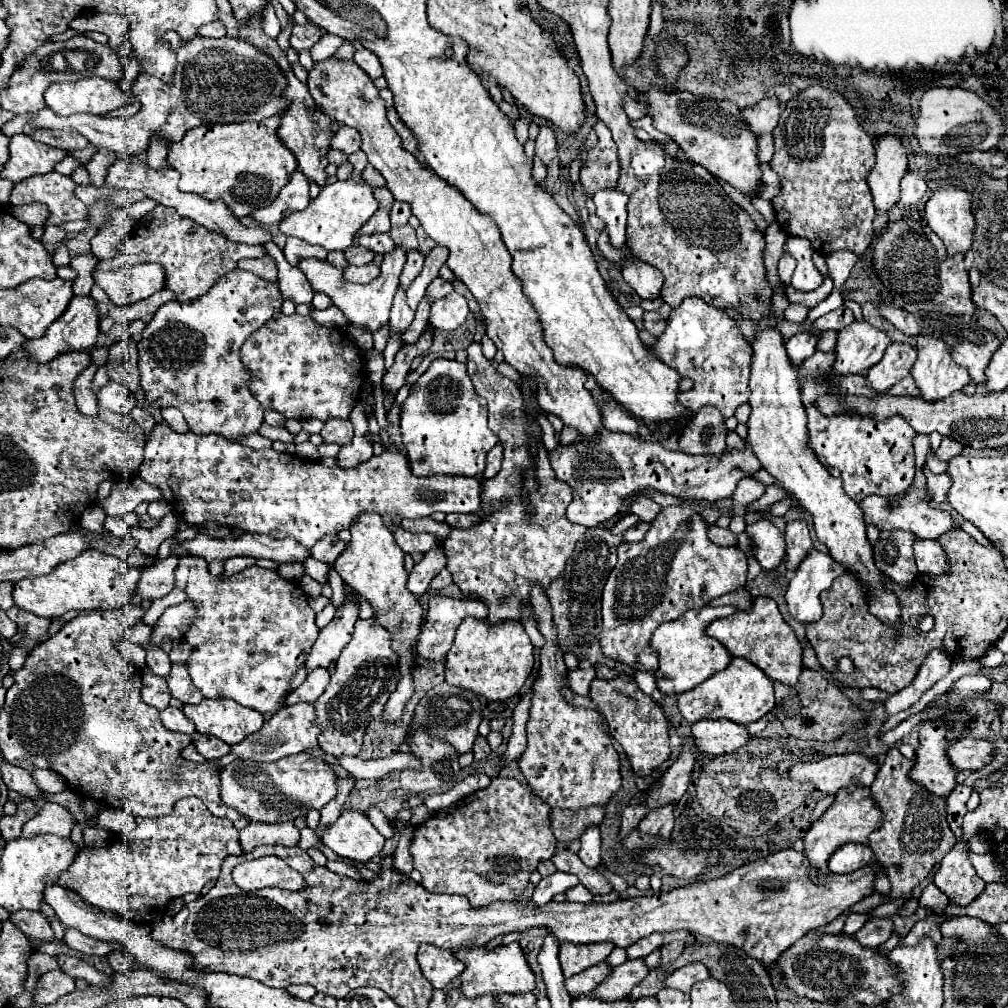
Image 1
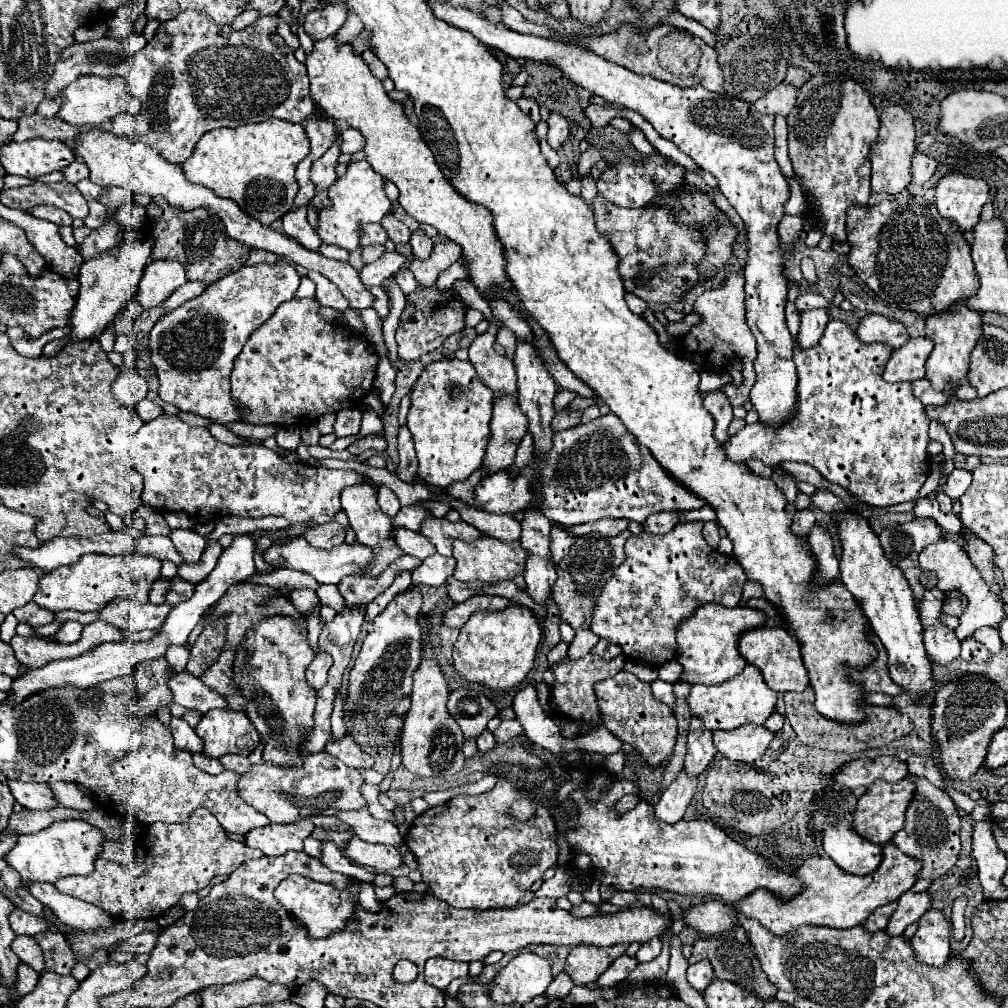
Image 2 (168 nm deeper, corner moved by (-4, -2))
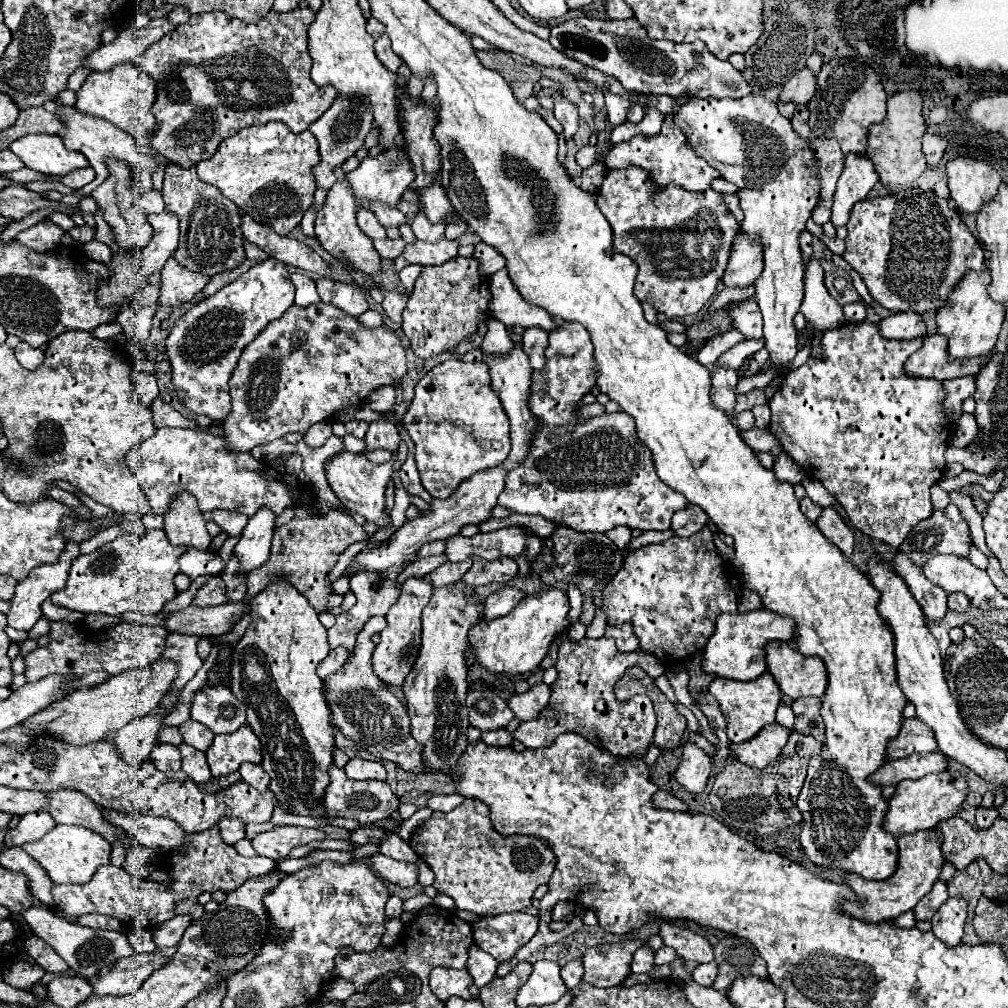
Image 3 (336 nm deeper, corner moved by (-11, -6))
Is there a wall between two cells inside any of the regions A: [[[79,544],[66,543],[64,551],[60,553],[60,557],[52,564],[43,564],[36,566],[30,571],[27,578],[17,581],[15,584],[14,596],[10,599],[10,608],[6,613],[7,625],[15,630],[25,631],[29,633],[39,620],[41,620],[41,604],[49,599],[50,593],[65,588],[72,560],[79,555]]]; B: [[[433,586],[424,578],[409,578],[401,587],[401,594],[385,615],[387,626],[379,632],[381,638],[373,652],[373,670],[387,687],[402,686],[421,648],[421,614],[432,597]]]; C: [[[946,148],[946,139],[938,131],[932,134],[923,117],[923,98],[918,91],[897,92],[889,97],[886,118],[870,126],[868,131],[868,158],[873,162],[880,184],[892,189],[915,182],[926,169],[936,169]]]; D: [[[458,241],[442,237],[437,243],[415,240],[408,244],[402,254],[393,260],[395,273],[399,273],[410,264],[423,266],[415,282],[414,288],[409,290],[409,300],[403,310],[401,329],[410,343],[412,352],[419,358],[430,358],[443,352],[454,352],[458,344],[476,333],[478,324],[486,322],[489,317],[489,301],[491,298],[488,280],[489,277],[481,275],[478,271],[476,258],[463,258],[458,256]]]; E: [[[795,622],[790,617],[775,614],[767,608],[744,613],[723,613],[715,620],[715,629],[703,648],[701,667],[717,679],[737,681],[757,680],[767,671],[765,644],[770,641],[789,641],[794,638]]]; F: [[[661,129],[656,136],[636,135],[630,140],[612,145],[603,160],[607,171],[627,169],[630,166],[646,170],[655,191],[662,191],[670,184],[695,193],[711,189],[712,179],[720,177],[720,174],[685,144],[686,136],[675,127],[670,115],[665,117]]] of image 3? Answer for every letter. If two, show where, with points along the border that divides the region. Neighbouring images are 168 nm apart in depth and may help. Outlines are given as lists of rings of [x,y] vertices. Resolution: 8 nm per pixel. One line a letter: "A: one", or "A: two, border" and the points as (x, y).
A: one
B: one
C: two, border (929, 129), (923, 134), (921, 145), (922, 155), (927, 168)
D: two, border (456, 256), (441, 263), (423, 266)
E: one
F: one

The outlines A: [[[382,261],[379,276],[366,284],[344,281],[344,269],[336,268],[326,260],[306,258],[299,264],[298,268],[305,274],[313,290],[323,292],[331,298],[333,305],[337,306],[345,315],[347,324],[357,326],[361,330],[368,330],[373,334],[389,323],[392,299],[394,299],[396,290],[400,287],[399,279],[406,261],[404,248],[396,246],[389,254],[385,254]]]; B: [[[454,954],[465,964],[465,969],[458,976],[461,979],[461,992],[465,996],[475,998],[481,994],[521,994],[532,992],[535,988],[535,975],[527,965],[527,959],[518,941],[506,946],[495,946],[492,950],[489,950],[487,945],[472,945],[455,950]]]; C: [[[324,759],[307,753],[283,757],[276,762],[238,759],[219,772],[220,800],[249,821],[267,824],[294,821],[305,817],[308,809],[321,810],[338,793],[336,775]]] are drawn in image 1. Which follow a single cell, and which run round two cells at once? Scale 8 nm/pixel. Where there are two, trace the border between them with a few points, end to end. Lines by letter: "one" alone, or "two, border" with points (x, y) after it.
A: one
B: one
C: one

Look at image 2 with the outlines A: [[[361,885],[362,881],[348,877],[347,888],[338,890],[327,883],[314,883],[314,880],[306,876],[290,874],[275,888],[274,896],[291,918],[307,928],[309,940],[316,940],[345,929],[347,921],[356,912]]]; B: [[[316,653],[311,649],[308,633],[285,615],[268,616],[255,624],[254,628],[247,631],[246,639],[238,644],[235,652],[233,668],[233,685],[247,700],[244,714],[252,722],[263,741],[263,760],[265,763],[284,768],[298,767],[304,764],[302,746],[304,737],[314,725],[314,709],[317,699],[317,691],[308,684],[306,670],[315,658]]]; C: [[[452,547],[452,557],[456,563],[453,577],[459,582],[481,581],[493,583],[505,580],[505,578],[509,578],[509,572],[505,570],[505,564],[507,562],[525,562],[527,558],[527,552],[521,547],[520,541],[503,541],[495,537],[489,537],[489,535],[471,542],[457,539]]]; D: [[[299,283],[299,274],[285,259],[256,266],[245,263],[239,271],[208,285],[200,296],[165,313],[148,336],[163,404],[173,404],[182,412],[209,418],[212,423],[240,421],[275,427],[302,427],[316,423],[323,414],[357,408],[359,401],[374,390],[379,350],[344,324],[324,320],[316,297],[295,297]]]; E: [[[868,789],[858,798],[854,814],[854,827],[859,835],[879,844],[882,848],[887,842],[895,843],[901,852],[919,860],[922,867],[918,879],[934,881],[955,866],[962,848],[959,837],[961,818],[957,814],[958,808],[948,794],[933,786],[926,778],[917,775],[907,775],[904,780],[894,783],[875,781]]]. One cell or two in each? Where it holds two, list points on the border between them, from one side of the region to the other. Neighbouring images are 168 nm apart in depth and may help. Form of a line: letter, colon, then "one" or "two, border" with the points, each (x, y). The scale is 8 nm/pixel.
A: one
B: one
C: one
D: two, border (294, 297), (284, 301), (248, 336), (233, 360), (229, 389), (240, 420)
E: two, border (906, 778), (914, 784), (914, 794), (906, 807), (904, 826), (890, 841)

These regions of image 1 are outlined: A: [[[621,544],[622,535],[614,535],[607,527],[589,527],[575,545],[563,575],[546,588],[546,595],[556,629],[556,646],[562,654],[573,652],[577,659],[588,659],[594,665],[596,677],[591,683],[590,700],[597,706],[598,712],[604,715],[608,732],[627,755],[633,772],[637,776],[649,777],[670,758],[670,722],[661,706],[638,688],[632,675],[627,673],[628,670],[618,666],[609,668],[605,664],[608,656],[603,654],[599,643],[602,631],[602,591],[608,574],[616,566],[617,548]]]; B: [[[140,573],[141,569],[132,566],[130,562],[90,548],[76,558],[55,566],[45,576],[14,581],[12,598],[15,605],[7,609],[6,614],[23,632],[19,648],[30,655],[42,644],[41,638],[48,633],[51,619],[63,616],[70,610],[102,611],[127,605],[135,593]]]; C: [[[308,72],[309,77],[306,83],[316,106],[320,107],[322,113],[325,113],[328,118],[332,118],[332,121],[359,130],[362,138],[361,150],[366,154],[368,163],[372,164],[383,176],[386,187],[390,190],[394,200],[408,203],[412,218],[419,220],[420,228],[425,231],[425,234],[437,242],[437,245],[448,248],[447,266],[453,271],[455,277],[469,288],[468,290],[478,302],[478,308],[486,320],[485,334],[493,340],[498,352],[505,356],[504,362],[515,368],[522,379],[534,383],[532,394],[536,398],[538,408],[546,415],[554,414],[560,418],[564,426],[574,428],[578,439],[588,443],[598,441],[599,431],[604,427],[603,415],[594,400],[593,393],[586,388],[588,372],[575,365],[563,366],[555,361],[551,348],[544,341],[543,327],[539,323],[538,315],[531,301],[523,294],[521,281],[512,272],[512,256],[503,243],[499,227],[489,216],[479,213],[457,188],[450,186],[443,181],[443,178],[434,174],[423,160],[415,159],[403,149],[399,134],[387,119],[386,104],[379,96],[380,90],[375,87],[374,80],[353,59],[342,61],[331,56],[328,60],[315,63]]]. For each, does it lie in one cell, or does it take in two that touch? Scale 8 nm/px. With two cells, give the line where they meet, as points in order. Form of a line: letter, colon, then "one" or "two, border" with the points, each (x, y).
A: two, border (627, 673), (615, 675), (610, 679), (595, 677)
B: two, border (15, 605), (17, 608), (50, 619)
C: one

